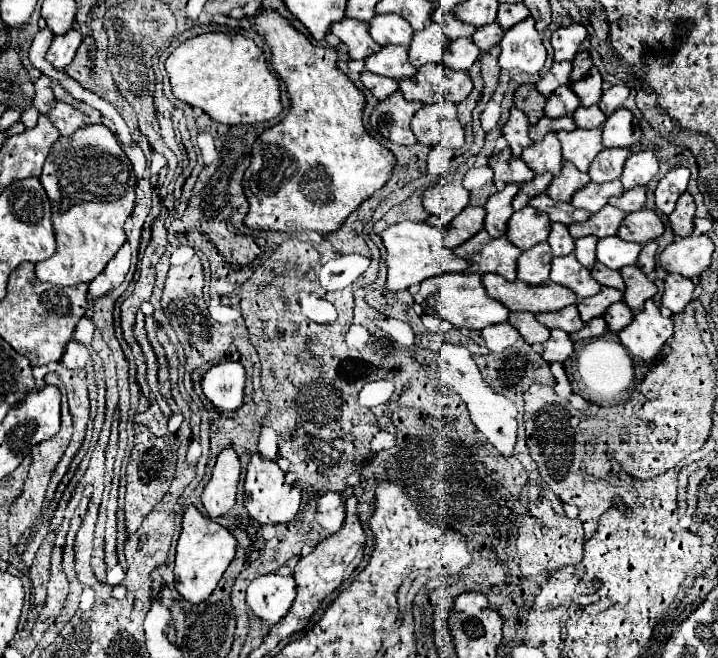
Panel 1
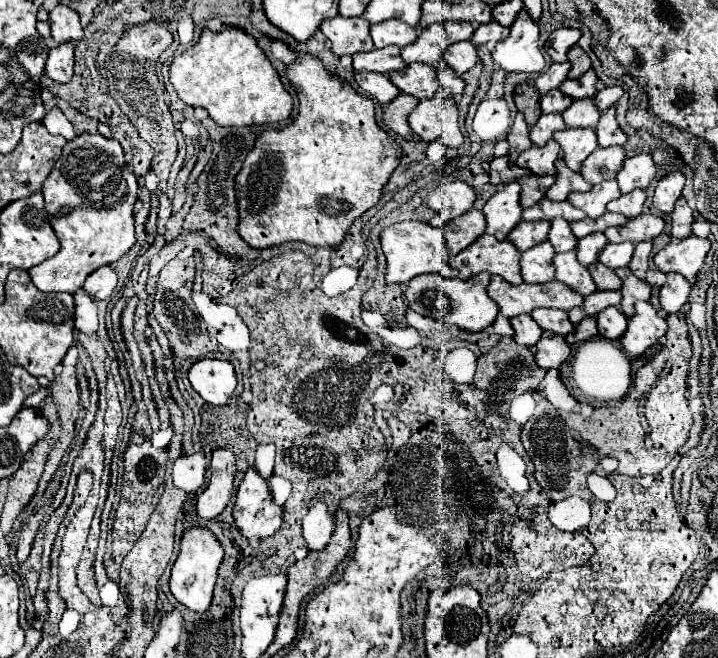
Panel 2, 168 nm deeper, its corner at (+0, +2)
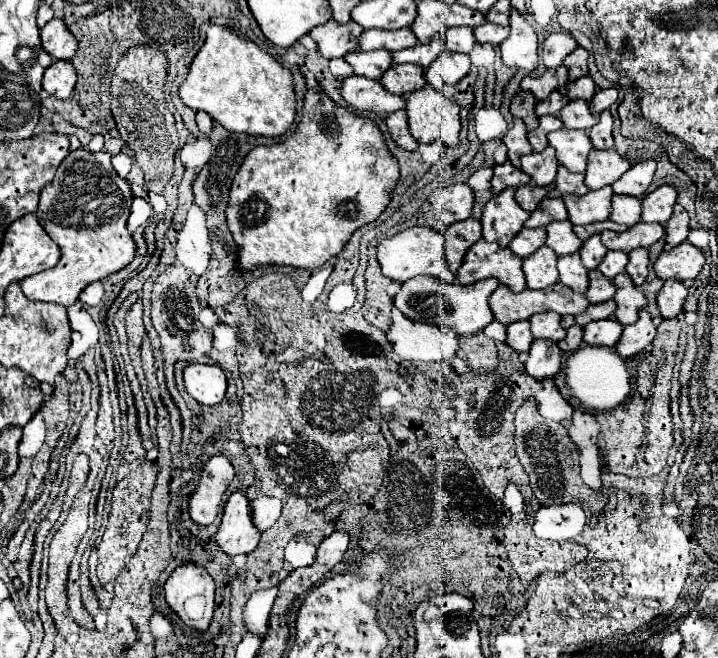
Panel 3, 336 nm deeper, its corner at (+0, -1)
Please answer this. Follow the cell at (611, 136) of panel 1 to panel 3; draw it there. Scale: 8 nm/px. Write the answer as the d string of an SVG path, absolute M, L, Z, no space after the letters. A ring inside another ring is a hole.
M606 110L604 114L600 114L600 120L596 126L590 128L590 140L594 144L594 148L604 150L604 148L614 148L614 138L612 138L612 114L610 110Z

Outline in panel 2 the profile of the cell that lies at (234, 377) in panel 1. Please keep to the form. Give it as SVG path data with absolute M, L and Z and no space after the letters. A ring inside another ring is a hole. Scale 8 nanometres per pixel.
M196 361L188 371L188 379L192 389L210 405L226 405L236 389L236 373L230 361Z

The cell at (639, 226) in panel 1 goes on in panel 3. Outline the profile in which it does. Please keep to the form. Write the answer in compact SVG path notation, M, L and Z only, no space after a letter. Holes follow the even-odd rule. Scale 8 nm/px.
M638 222L638 224L634 224L632 228L628 228L622 234L604 230L600 236L602 236L602 244L608 250L624 250L624 252L630 252L634 248L640 248L640 246L648 248L654 242L658 242L664 236L664 228L660 224Z

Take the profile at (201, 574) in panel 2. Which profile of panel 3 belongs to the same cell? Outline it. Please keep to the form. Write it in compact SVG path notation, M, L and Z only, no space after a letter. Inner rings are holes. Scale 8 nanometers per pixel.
M186 562L178 566L164 584L168 606L182 622L196 630L206 630L214 612L214 580L204 566Z

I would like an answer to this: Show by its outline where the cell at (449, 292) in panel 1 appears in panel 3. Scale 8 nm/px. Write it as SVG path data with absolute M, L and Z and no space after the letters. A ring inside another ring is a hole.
M416 276L402 284L402 290L394 296L394 306L400 308L414 322L442 324L442 326L454 330L458 336L476 334L494 320L494 314L488 306L488 298L496 288L498 288L496 278L488 278L488 280L480 280L476 284L462 286L458 282L446 284L436 278Z

